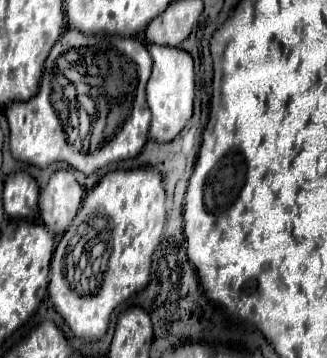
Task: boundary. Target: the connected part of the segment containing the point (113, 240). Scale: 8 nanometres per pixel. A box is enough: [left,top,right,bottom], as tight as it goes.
[49,167,165,341]

